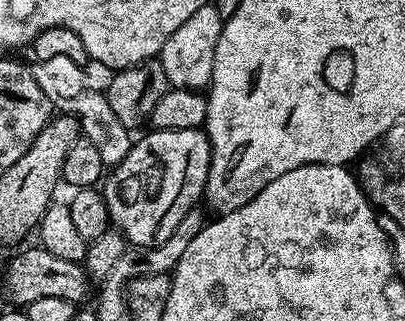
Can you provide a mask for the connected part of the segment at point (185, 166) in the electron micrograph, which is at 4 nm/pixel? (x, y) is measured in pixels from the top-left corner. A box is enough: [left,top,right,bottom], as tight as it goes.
[103,129,211,246]

